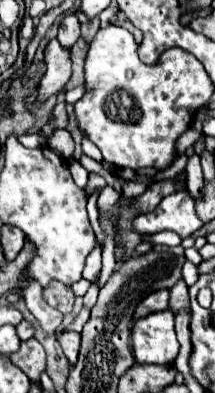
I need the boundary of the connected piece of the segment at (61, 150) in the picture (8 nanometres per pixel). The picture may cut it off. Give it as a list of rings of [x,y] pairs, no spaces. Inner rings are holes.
[[[60,128],[60,130],[54,130],[52,138],[48,140],[48,146],[60,154],[62,158],[70,158],[72,152],[74,152],[74,140],[72,140],[72,134],[66,130],[66,128]]]

